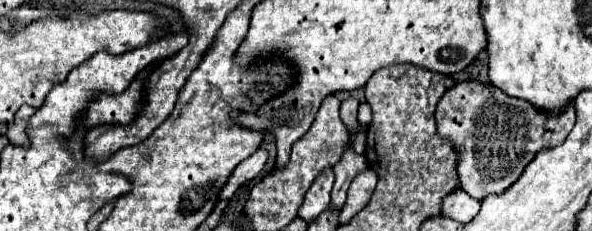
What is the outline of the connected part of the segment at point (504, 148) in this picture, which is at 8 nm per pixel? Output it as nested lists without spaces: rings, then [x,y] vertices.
[[[460,81],[446,89],[438,101],[436,133],[442,139],[450,139],[458,153],[456,173],[462,189],[480,201],[490,193],[506,191],[540,149],[560,145],[572,131],[574,119],[572,101],[558,115],[550,115],[526,99],[506,95],[490,83]]]

